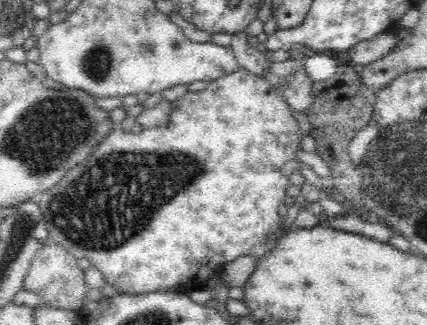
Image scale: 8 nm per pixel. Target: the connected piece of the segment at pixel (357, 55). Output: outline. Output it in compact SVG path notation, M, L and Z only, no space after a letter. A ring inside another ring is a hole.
M400 27L356 43L348 50L351 64L365 66L388 55L398 45L396 41L396 31L398 30Z

